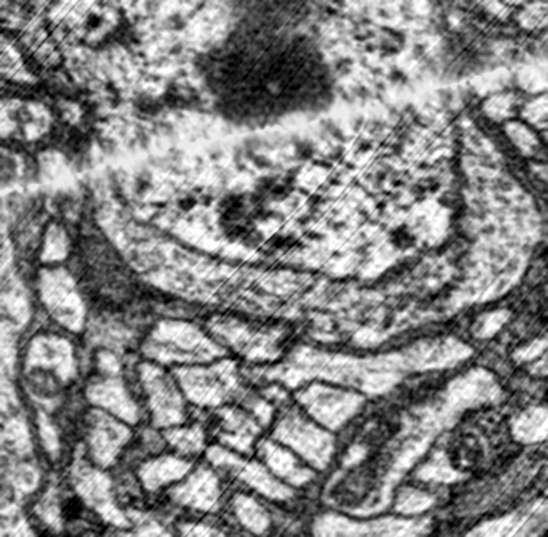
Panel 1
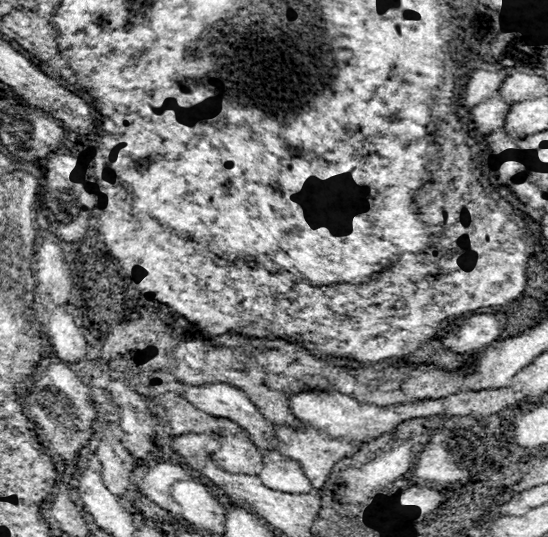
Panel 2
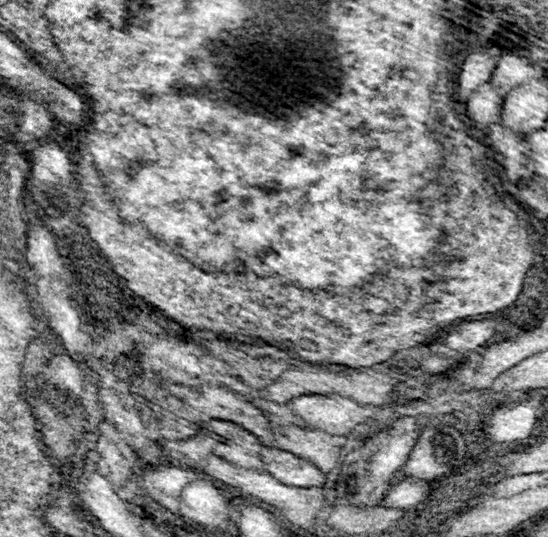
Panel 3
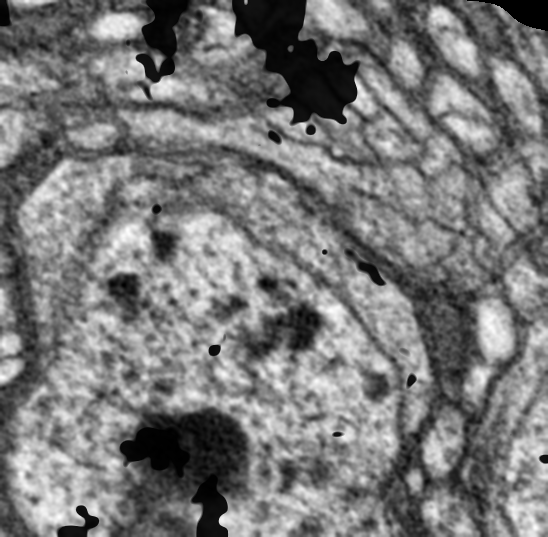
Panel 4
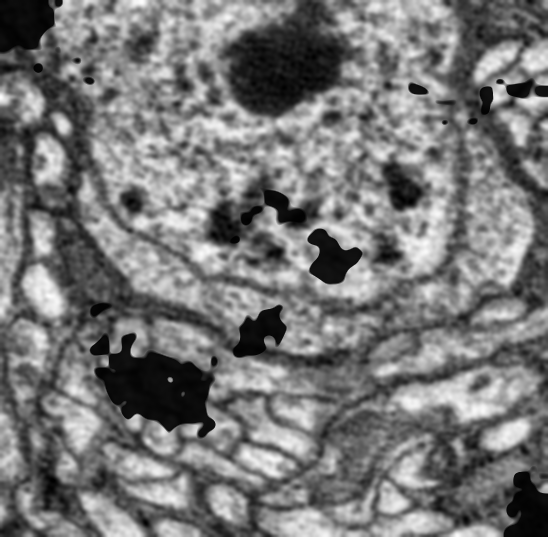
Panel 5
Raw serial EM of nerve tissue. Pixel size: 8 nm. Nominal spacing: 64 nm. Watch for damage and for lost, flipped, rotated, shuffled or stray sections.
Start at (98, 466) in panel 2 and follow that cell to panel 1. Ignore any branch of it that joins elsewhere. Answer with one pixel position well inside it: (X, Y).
(96, 489)

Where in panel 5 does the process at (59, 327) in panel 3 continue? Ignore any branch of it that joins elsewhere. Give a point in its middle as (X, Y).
(42, 292)

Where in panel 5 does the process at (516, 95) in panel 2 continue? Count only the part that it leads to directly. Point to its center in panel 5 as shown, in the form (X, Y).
(543, 55)

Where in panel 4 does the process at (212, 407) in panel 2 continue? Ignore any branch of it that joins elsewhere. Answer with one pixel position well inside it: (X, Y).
(403, 187)

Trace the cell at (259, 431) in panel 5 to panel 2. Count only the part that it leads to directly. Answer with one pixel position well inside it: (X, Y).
(319, 454)

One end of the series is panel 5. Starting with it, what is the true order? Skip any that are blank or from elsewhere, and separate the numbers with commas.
5, 4, 1, 3, 2

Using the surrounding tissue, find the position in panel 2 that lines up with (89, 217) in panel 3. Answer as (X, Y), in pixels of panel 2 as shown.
(99, 219)

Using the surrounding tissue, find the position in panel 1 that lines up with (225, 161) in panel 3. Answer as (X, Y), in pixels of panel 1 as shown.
(230, 162)

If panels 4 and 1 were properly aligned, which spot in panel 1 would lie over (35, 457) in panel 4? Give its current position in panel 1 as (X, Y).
(412, 14)

